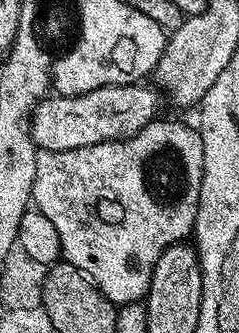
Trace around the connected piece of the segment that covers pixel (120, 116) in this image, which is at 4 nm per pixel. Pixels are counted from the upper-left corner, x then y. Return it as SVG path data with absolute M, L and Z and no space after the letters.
M132 84L93 88L93 92L81 96L61 94L42 98L31 115L31 136L39 150L72 150L131 138L156 121L160 95L152 90L147 84Z

